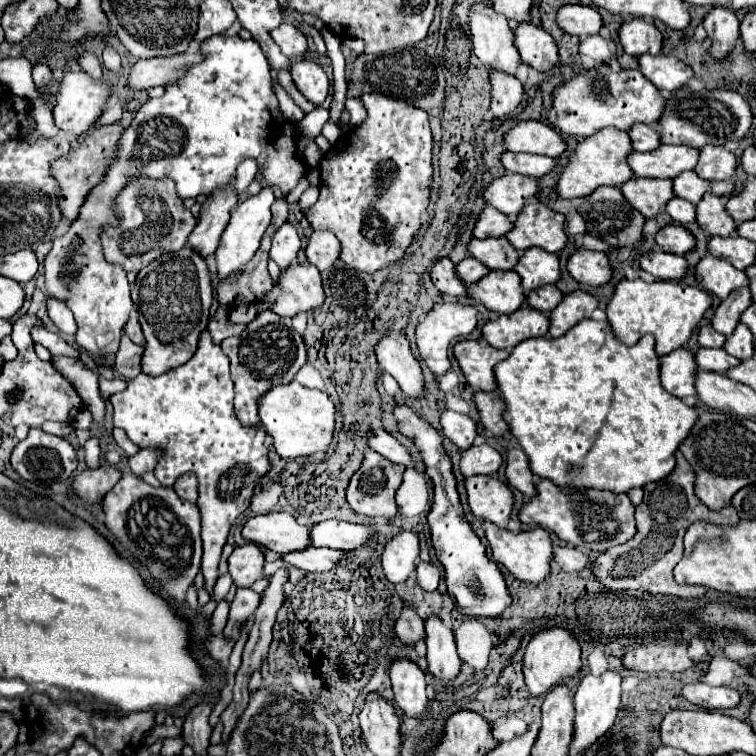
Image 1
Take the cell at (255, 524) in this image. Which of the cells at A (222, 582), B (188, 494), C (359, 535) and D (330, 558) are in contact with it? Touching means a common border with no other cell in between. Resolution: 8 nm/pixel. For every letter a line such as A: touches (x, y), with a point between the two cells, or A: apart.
A: apart
B: apart
C: touches (309, 537)
D: touches (296, 551)

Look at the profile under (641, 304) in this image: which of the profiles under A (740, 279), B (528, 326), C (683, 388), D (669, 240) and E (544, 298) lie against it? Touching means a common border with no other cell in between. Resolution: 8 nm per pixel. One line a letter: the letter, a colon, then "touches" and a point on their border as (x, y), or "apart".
A: touches (704, 289)
B: apart
C: touches (671, 351)
D: apart
E: apart

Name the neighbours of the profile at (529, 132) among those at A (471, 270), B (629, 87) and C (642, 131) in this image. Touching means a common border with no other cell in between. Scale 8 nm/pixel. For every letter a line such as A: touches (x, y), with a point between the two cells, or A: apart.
A: apart
B: touches (551, 126)
C: apart

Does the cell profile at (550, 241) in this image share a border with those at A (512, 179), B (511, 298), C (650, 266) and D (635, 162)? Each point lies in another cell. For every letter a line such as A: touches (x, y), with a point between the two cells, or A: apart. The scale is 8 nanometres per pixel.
A: touches (522, 206)
B: apart
C: apart
D: apart

